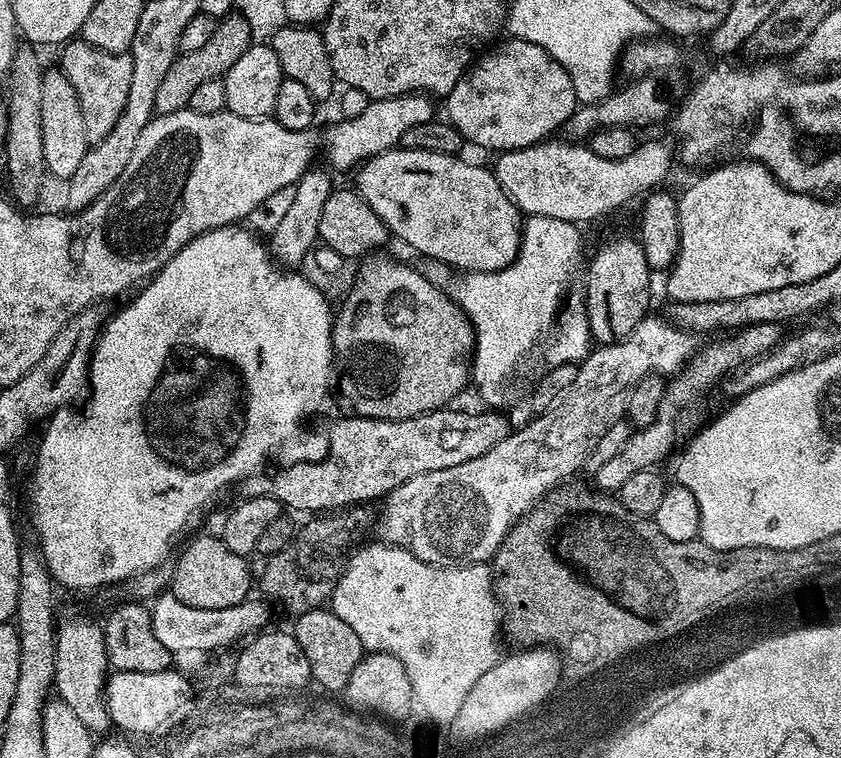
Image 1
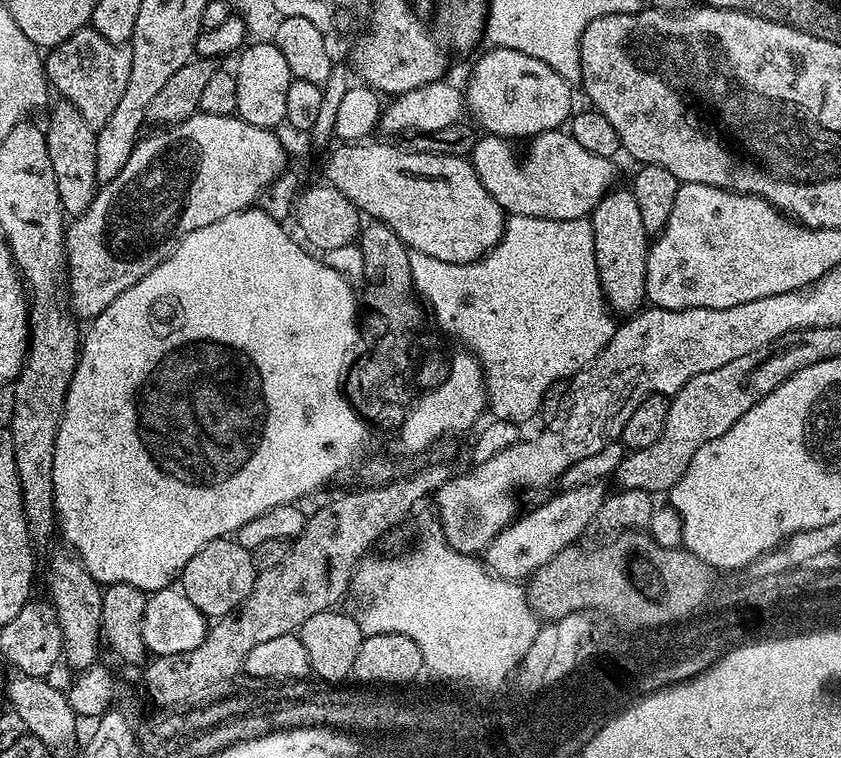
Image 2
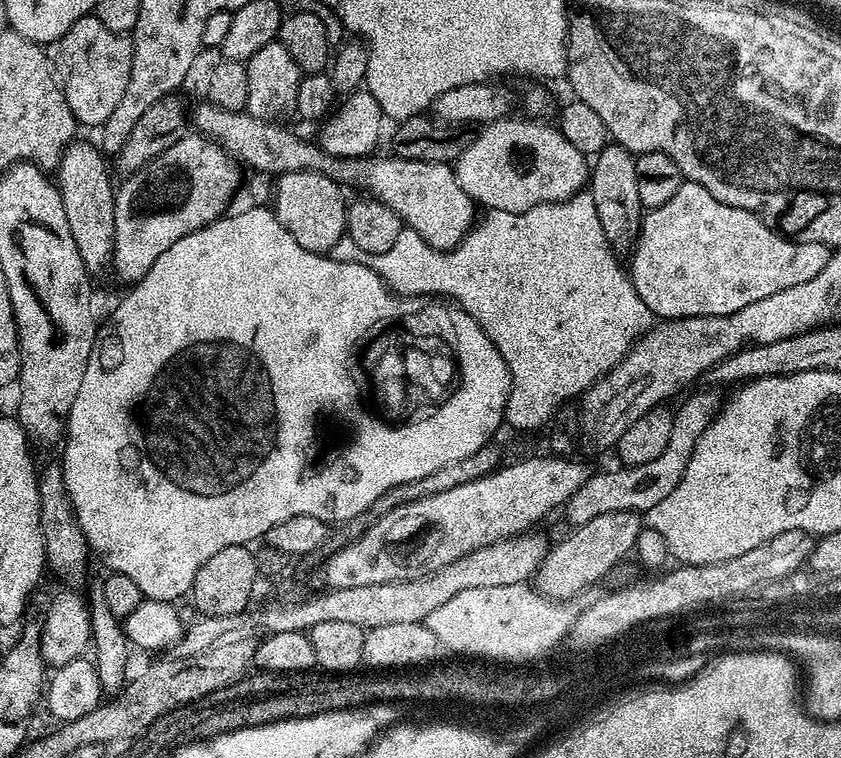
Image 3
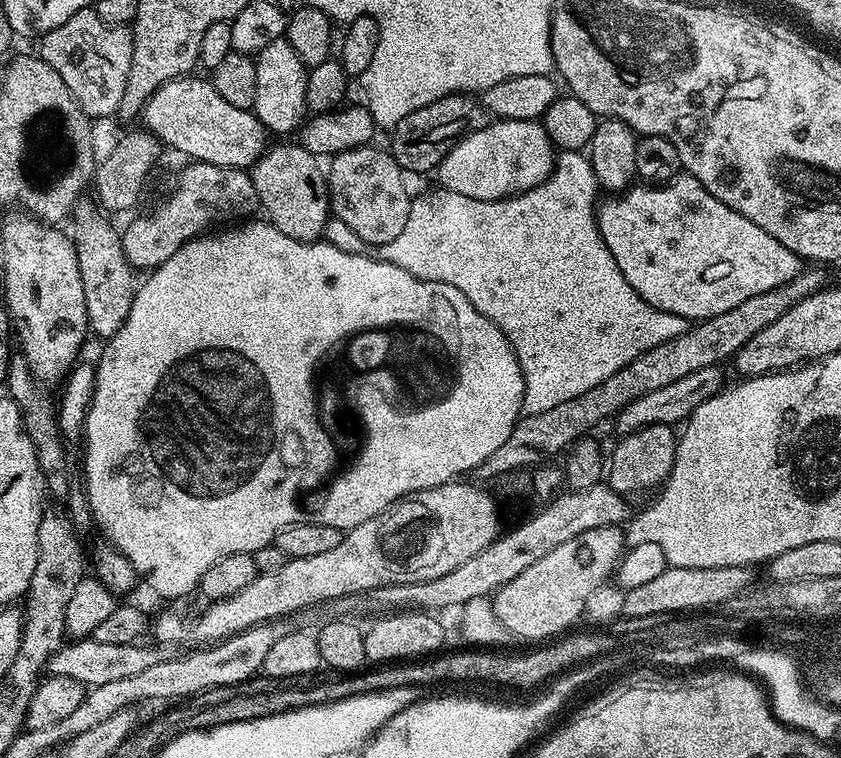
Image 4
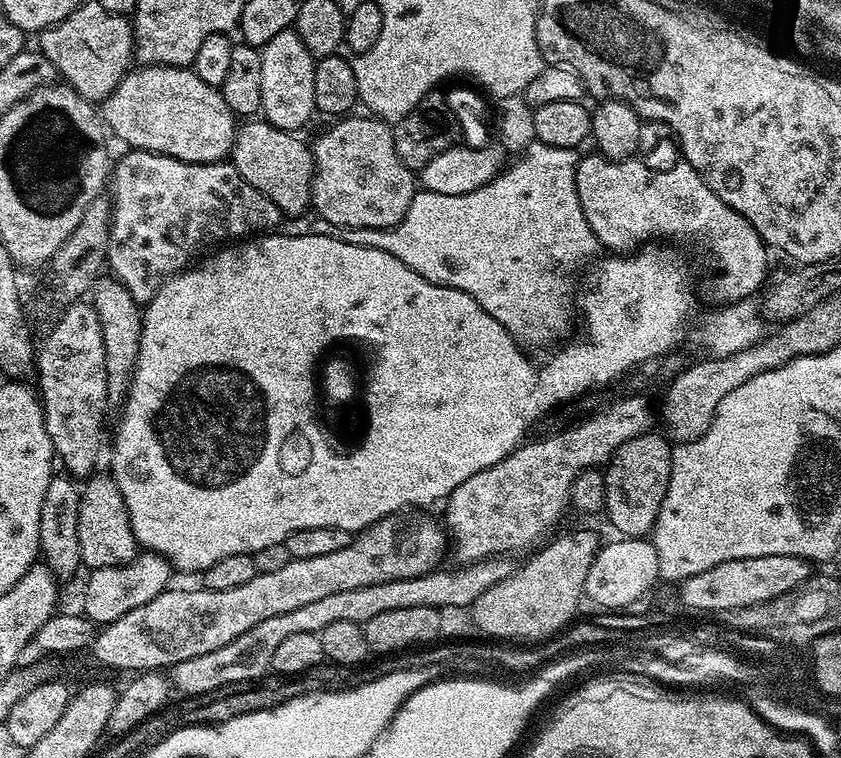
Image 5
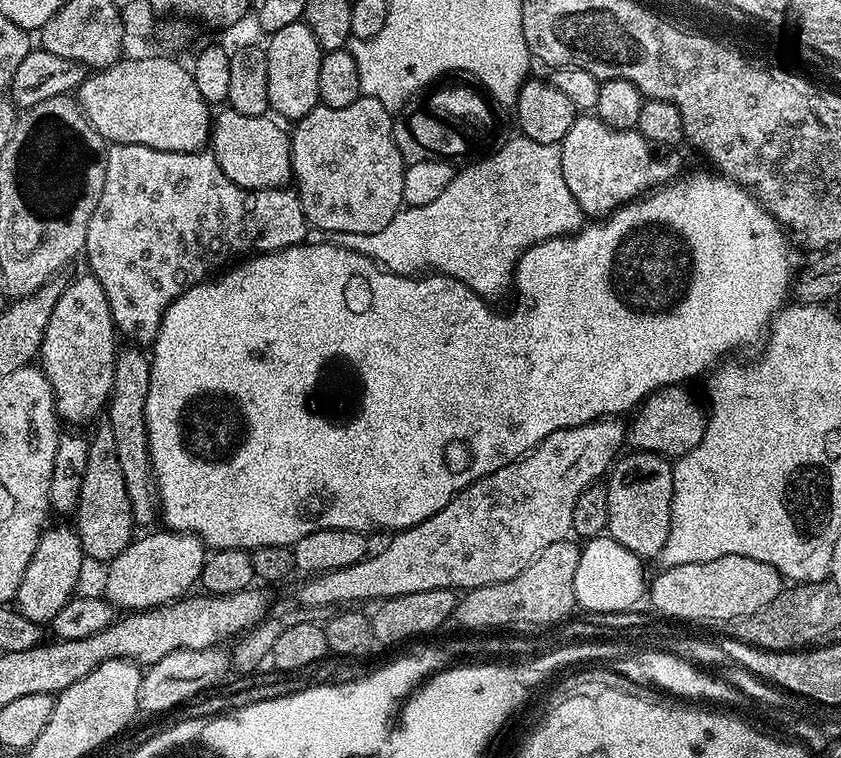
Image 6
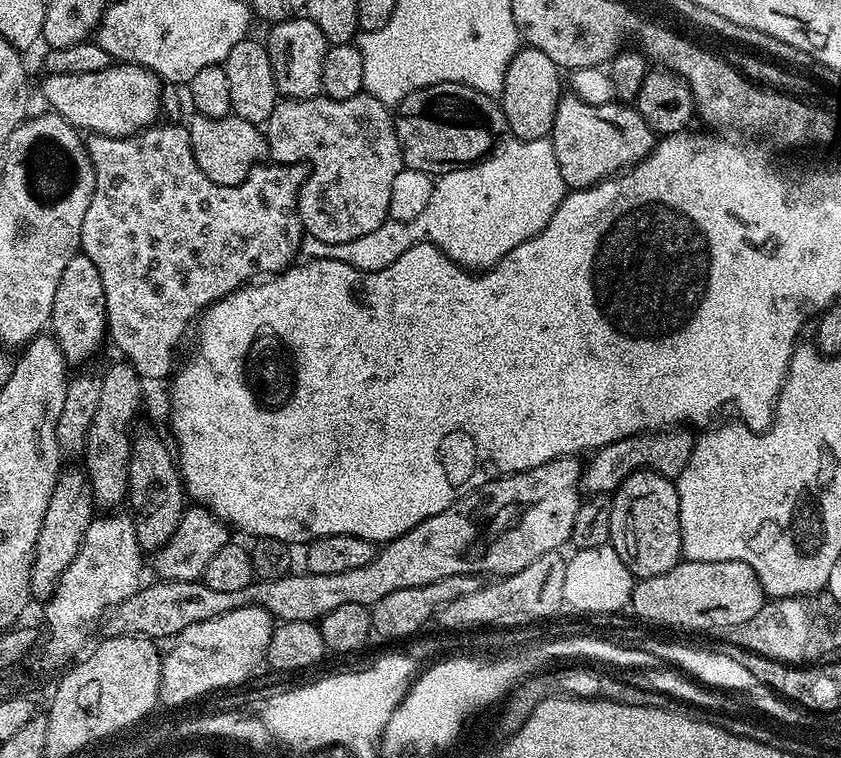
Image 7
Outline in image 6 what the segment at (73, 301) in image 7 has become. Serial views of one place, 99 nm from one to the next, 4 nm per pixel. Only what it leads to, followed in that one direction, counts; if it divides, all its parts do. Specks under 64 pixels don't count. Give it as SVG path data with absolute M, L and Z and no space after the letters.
M83 274L77 280L69 279L64 286L62 298L58 298L58 306L54 306L54 314L50 314L50 322L46 322L46 334L42 338L39 367L43 368L46 378L52 387L56 414L65 425L91 425L97 419L96 415L105 411L108 398L114 386L114 366L118 351L118 333L116 324L112 321L110 302L106 302L106 290L102 290L102 282L91 274Z

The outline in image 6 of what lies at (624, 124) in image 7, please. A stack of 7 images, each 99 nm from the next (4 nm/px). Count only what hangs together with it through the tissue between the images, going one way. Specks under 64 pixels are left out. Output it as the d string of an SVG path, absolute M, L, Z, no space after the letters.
M594 114L577 115L574 126L570 126L558 147L566 186L570 186L574 202L578 202L580 211L588 218L608 216L613 208L639 200L681 171L678 161L659 160L652 153L653 145L642 133L631 128L612 128Z

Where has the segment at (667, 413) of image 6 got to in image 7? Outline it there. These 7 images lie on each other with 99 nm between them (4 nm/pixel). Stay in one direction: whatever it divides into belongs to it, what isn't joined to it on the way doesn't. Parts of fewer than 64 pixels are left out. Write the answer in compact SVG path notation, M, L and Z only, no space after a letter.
M657 430L651 434L627 436L618 442L610 442L604 448L597 448L591 453L589 464L582 470L582 488L592 496L603 496L615 492L616 488L630 474L647 469L650 472L661 472L663 476L675 478L686 470L694 436L688 430Z

